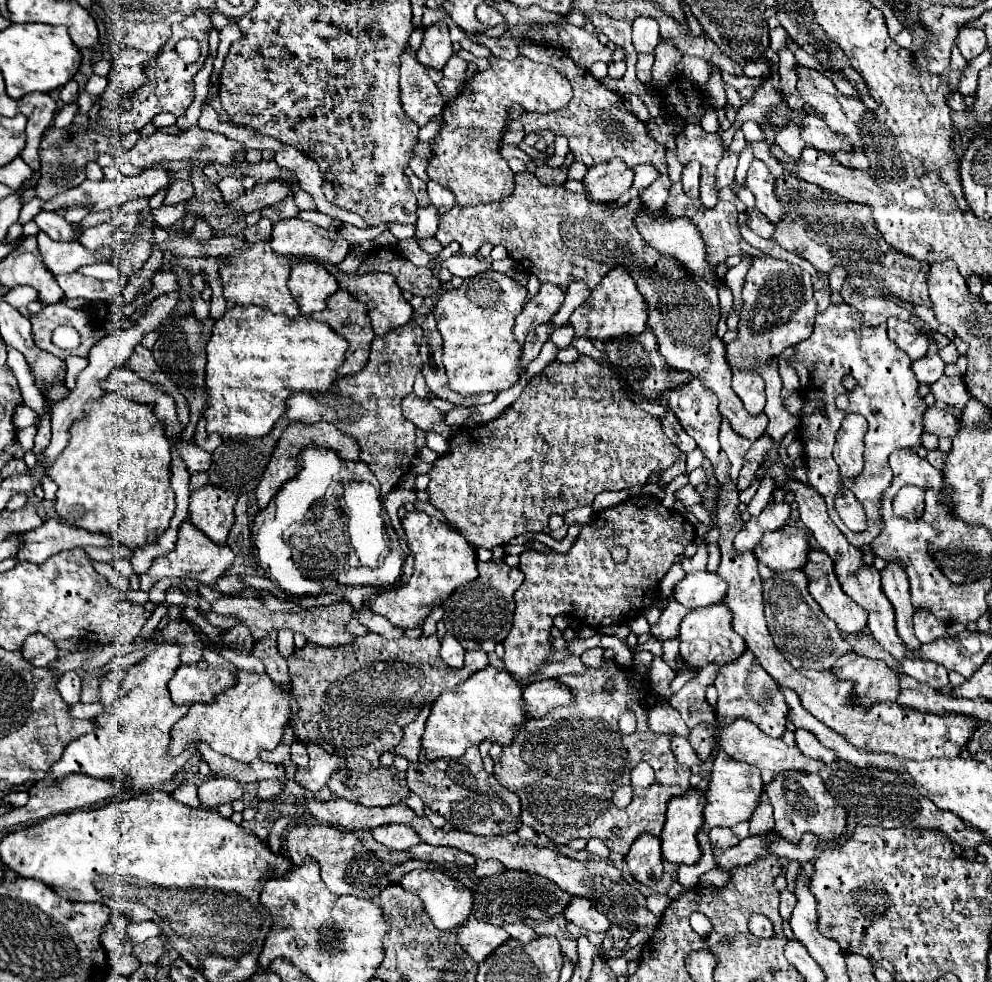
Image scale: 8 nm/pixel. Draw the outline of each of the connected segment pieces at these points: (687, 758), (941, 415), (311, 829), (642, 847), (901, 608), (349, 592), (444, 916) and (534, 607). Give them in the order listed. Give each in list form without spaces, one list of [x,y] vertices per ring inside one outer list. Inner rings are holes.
[[[675,735],[675,737],[671,739],[671,749],[673,749],[673,753],[675,753],[675,759],[679,759],[683,767],[693,767],[695,763],[699,763],[695,751],[691,749],[691,745],[689,745],[689,741],[687,741],[685,737]]]
[[[929,407],[923,415],[923,427],[937,437],[955,437],[959,431],[959,419],[949,409],[941,411],[937,407]]]
[[[295,825],[287,831],[285,847],[289,851],[291,861],[295,863],[301,863],[305,855],[317,859],[321,865],[321,877],[327,889],[335,895],[355,895],[363,899],[373,899],[389,883],[387,871],[391,869],[391,863],[385,863],[373,851],[365,849],[361,839],[353,831],[343,831],[339,827],[329,825]]]
[[[643,833],[631,845],[625,857],[631,875],[643,885],[657,885],[663,875],[663,857],[661,857],[661,841],[659,837],[651,837],[651,833]]]
[[[889,561],[885,565],[885,569],[881,569],[881,579],[883,579],[883,591],[895,607],[899,637],[907,643],[907,647],[919,649],[921,643],[913,635],[913,613],[915,613],[915,609],[911,605],[909,581],[907,581],[907,575],[903,573],[903,565],[899,565],[899,561]]]
[[[373,586],[346,588],[344,590],[344,597],[346,597],[354,608],[358,608],[355,610],[359,610],[364,603],[364,598],[376,593],[378,593],[378,590]]]
[[[433,869],[433,871],[409,871],[409,873],[405,873],[405,875],[401,877],[399,883],[401,883],[401,887],[403,887],[405,891],[415,893],[415,895],[421,899],[421,903],[423,903],[427,915],[431,917],[431,921],[433,921],[439,929],[451,931],[451,929],[455,929],[459,923],[467,921],[469,911],[471,911],[471,905],[473,905],[473,895],[471,895],[471,891],[469,891],[465,885],[461,885],[457,879],[451,879],[451,877],[447,877],[445,873]]]
[[[639,495],[625,499],[625,503],[601,509],[593,513],[589,523],[583,523],[579,529],[579,535],[575,537],[571,549],[567,553],[557,551],[535,551],[527,549],[519,555],[521,571],[525,575],[525,581],[515,591],[515,615],[509,635],[503,639],[505,667],[519,679],[527,679],[529,675],[537,673],[539,667],[549,663],[549,655],[553,653],[551,645],[551,627],[555,615],[569,615],[571,619],[579,621],[581,625],[599,629],[607,625],[623,625],[637,619],[647,607],[651,609],[655,601],[659,599],[659,583],[669,571],[669,567],[675,563],[675,559],[683,553],[685,545],[693,541],[695,527],[685,521],[683,515],[679,515],[673,509],[667,509],[657,497],[653,495]],[[615,545],[623,545],[629,551],[629,557],[625,563],[615,563],[611,559],[611,549]]]

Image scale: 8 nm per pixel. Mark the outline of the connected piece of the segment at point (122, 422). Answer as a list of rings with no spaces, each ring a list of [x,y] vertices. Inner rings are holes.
[[[107,393],[99,401],[89,401],[85,411],[87,415],[71,425],[69,443],[49,471],[49,479],[57,485],[53,501],[55,513],[71,527],[111,535],[129,549],[155,545],[167,531],[175,511],[175,493],[169,485],[171,445],[165,439],[163,423],[153,415],[149,405],[135,403],[117,393]]]

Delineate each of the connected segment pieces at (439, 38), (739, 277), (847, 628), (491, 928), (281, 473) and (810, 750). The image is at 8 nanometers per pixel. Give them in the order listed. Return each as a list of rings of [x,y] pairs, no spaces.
[[[439,21],[431,27],[425,29],[423,43],[417,51],[417,59],[421,65],[431,67],[431,69],[443,69],[447,59],[453,55],[451,49],[451,39],[449,39],[449,29],[445,21]]]
[[[747,255],[742,258],[742,261],[735,267],[728,270],[725,275],[728,286],[733,295],[733,303],[735,309],[740,312],[743,303],[742,289],[744,287],[745,276],[751,265],[751,256]]]
[[[809,551],[809,563],[803,569],[809,577],[809,593],[821,605],[825,615],[845,633],[861,635],[867,627],[867,611],[847,597],[835,577],[835,563],[823,551]]]
[[[469,917],[467,923],[459,925],[459,929],[455,929],[459,945],[477,961],[485,961],[487,955],[493,953],[493,949],[497,949],[501,943],[505,943],[509,939],[509,935],[505,933],[505,929],[487,923],[487,921],[479,921],[475,917]]]
[[[321,421],[321,423],[313,423],[313,425],[307,425],[307,423],[291,423],[281,439],[277,441],[277,447],[273,451],[273,457],[263,473],[263,479],[259,483],[259,487],[255,489],[255,495],[257,495],[257,505],[261,509],[265,509],[269,505],[269,501],[275,497],[277,489],[283,487],[283,483],[287,483],[291,477],[295,477],[295,473],[299,471],[299,453],[303,447],[307,445],[319,445],[319,447],[331,447],[339,453],[341,459],[345,461],[357,461],[359,459],[359,445],[355,445],[355,441],[351,441],[351,437],[347,437],[347,433],[339,433],[339,429],[335,429],[335,425],[329,425],[327,421]]]
[[[795,729],[795,743],[797,743],[797,749],[811,759],[819,759],[819,761],[827,761],[827,763],[837,759],[837,755],[827,751],[823,745],[819,745],[817,737],[807,729]]]

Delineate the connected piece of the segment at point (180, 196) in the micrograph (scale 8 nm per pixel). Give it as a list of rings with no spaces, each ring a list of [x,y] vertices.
[[[179,179],[179,181],[175,181],[175,183],[169,187],[167,197],[165,197],[165,205],[169,205],[169,203],[179,203],[179,201],[183,201],[183,199],[191,199],[193,195],[195,195],[195,189],[193,189],[191,181],[189,181],[189,179]]]

